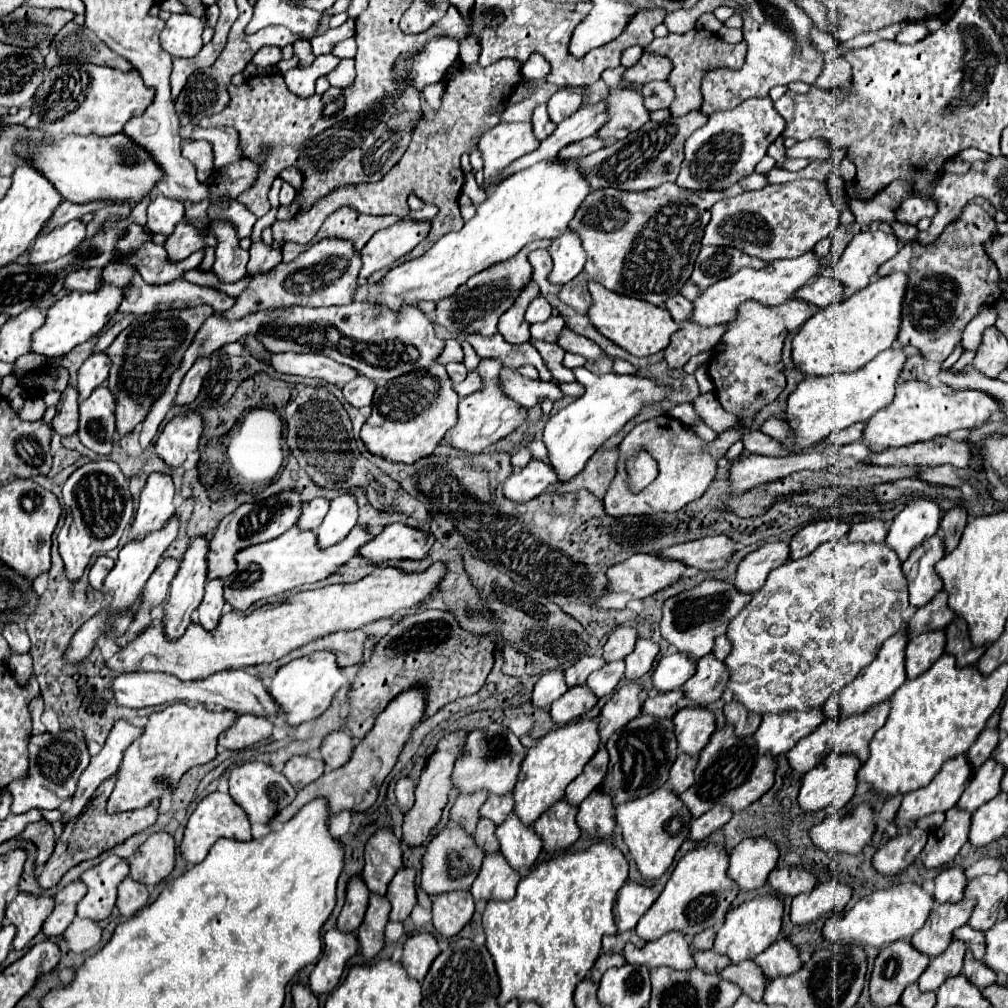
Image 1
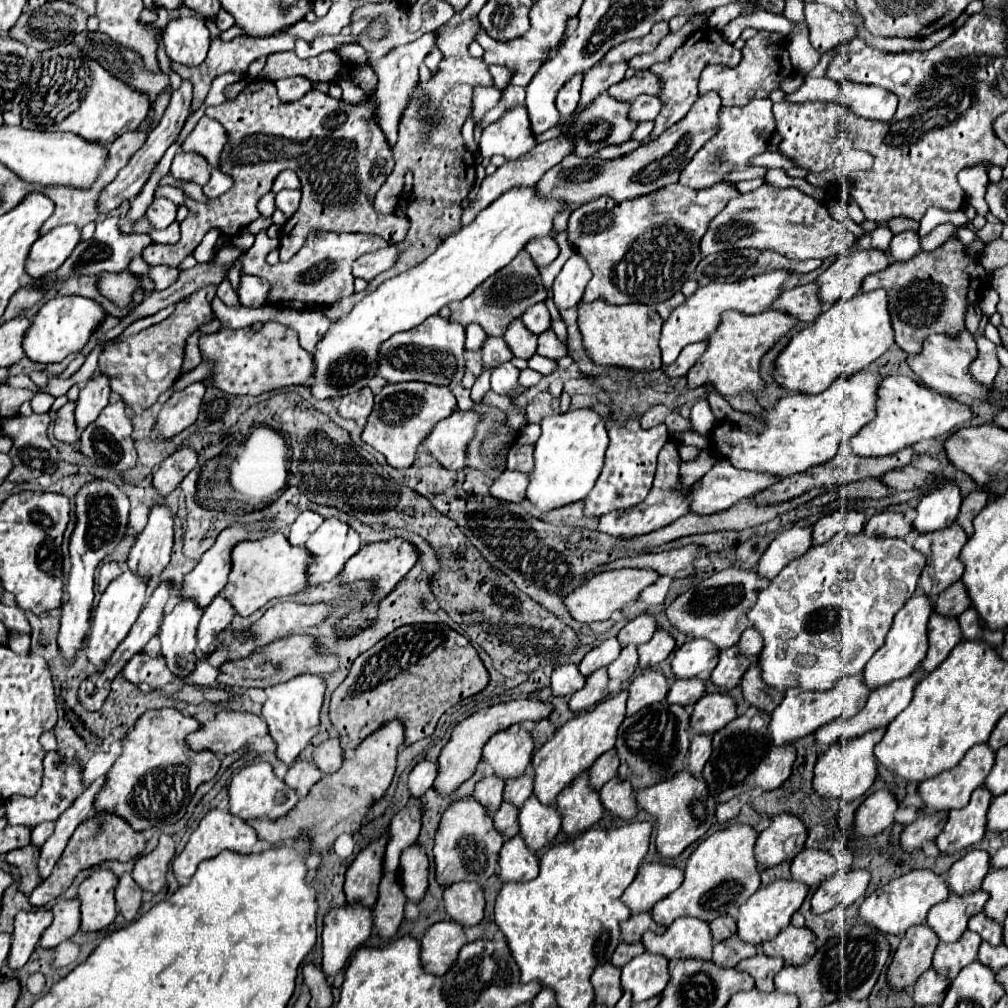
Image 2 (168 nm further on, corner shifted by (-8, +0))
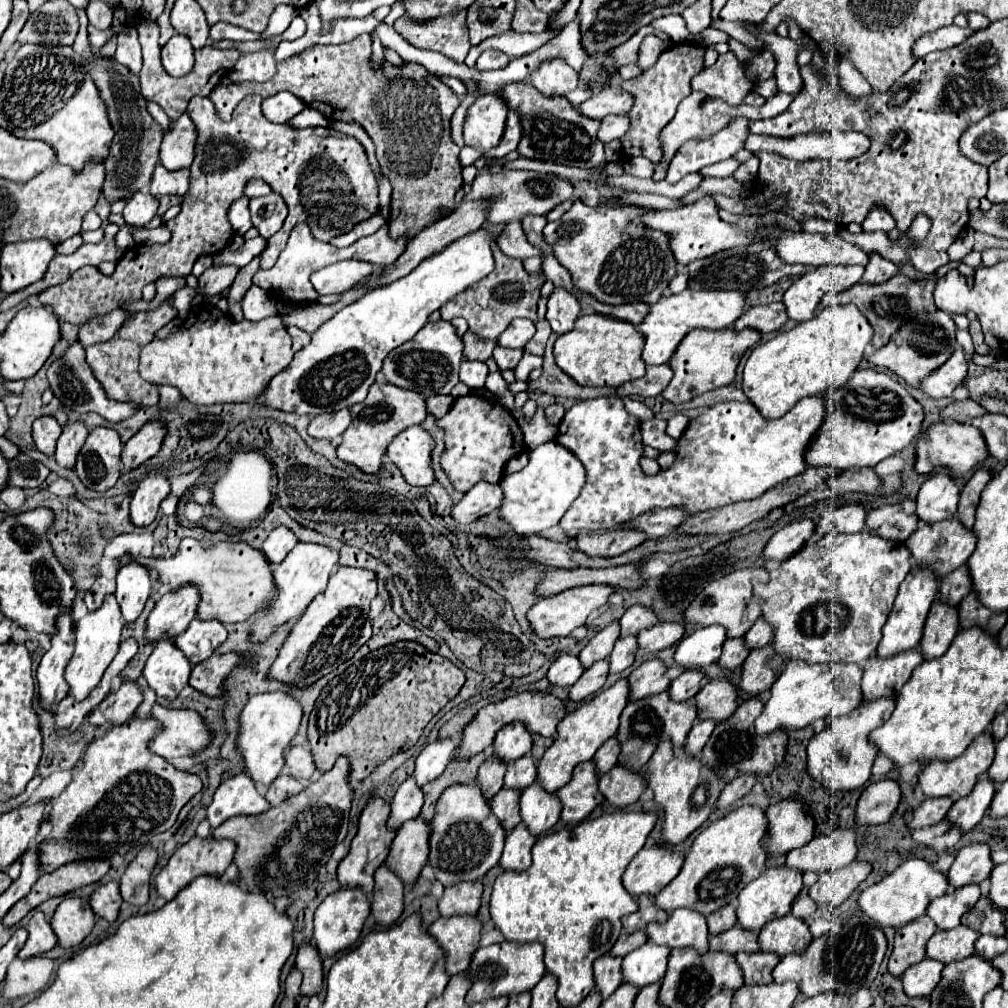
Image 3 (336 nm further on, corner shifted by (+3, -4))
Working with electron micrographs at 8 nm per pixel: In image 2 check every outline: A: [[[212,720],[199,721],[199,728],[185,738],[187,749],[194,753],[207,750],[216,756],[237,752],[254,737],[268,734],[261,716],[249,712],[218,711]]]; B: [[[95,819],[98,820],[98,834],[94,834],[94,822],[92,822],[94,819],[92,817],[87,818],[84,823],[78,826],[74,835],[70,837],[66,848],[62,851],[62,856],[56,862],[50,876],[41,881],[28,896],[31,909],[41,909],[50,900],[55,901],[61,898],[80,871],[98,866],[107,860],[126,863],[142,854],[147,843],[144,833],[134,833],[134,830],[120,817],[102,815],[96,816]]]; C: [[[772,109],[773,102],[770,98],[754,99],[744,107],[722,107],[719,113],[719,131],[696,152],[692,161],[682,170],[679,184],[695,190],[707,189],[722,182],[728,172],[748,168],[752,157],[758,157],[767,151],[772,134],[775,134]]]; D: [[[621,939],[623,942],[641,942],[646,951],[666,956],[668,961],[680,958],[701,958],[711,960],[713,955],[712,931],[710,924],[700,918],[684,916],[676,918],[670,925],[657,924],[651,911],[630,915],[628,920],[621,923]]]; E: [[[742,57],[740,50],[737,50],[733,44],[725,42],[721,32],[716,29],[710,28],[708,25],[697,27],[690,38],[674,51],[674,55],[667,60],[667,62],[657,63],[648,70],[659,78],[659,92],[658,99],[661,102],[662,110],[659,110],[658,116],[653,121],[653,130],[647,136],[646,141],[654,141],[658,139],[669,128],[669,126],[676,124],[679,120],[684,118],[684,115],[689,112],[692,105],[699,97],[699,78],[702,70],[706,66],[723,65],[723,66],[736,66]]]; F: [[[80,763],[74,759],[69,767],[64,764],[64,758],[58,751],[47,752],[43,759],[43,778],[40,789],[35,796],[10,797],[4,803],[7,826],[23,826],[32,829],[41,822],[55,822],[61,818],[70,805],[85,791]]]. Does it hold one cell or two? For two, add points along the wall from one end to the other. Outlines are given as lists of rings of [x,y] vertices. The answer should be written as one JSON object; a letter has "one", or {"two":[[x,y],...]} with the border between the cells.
{"A":"one","B":"one","C":"one","D":{"two":[[666,926],[661,933],[648,930],[641,937],[641,940]]},"E":"one","F":"one"}

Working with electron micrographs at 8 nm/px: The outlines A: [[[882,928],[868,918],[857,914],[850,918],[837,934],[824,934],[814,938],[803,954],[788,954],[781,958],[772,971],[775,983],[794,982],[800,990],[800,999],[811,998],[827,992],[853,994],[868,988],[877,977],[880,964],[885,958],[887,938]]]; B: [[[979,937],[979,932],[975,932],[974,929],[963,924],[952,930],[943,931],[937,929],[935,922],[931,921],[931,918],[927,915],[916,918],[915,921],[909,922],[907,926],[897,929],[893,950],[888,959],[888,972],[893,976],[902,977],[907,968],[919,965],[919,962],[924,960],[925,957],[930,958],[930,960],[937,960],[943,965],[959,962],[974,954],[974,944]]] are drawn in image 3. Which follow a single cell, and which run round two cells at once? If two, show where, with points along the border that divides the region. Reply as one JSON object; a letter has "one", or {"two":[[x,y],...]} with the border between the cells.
{"A":"one","B":{"two":[[938,929],[925,944],[926,956]]}}

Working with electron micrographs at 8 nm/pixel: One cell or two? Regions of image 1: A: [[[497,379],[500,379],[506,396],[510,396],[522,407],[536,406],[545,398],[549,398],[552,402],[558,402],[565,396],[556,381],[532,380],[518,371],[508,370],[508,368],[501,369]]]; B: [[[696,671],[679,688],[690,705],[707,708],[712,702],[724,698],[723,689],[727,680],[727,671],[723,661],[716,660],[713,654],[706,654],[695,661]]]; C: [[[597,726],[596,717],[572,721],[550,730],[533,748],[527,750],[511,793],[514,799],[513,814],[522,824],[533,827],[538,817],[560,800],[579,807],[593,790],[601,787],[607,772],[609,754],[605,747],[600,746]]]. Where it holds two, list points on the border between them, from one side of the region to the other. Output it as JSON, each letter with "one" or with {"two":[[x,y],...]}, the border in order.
{"A":"one","B":"one","C":{"two":[[600,746],[587,761],[583,770],[564,789],[563,799]]}}

